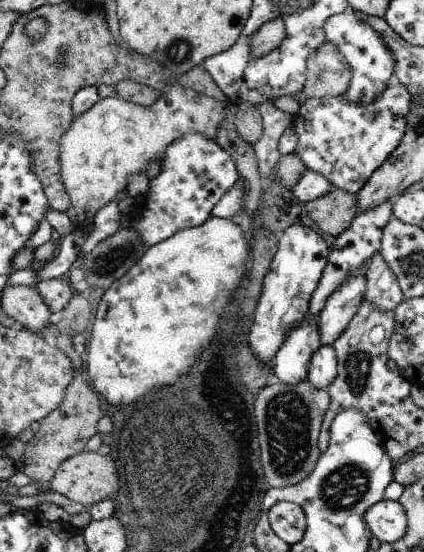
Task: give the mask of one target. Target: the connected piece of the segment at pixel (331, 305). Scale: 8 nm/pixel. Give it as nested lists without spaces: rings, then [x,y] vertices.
[[[361,268],[349,272],[347,278],[337,286],[337,290],[327,298],[325,308],[318,317],[321,345],[333,345],[337,336],[343,334],[351,318],[357,314],[365,290],[366,268]]]

